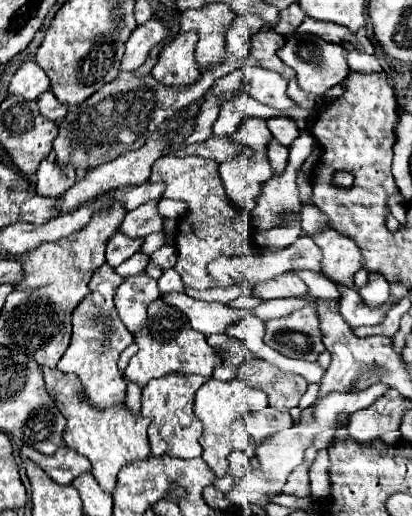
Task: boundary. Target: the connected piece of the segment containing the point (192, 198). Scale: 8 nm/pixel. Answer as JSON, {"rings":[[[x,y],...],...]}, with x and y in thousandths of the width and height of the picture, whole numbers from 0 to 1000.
{"rings":[[[420,298],[391,302],[371,318],[362,353],[400,357],[400,380],[415,388],[439,388],[454,395],[454,415],[434,430],[430,457],[430,512],[425,523],[439,531],[449,554],[464,558],[517,558],[512,535],[502,531],[502,512],[532,496],[585,496],[595,488],[633,492],[624,477],[609,477],[600,419],[585,415],[580,399],[566,395],[532,341],[532,318],[488,302],[430,306]]]}

